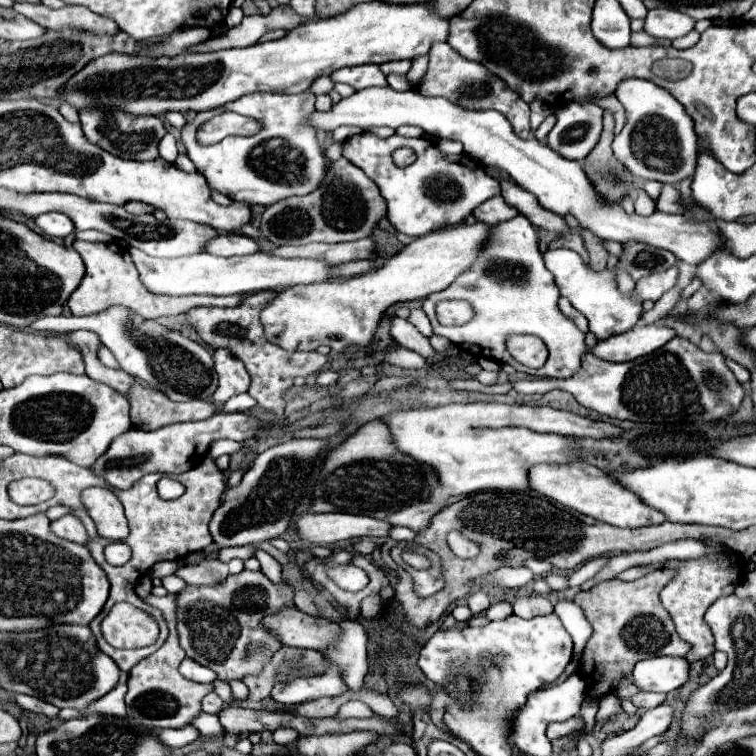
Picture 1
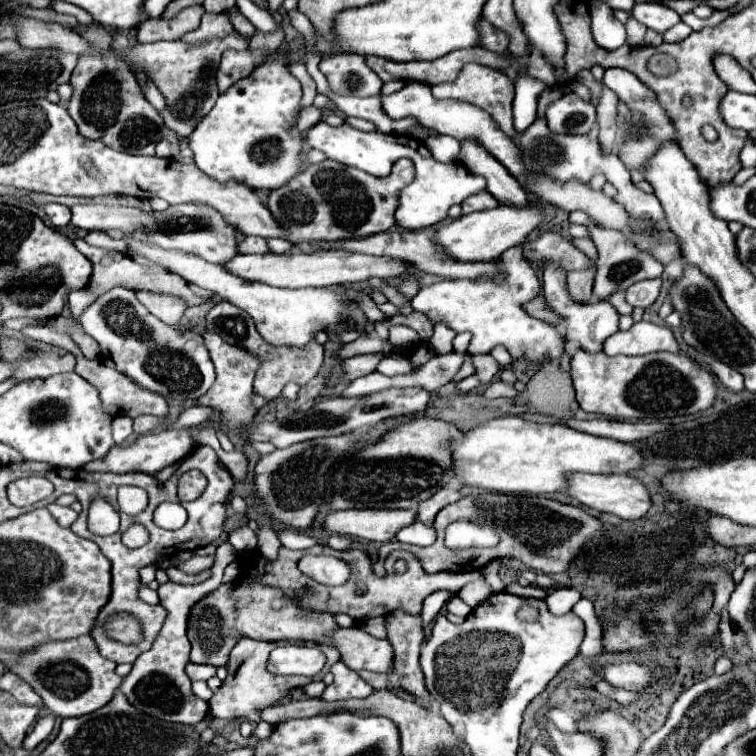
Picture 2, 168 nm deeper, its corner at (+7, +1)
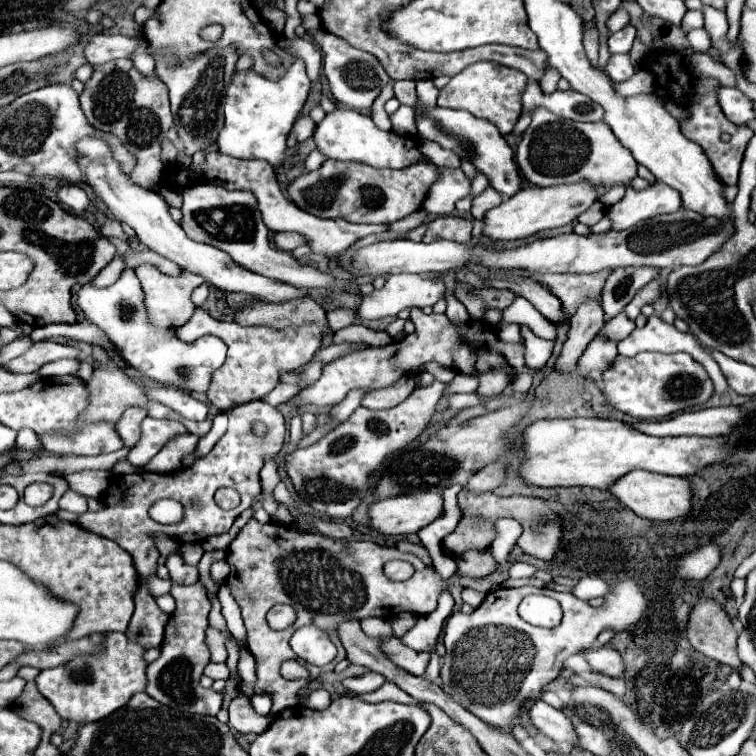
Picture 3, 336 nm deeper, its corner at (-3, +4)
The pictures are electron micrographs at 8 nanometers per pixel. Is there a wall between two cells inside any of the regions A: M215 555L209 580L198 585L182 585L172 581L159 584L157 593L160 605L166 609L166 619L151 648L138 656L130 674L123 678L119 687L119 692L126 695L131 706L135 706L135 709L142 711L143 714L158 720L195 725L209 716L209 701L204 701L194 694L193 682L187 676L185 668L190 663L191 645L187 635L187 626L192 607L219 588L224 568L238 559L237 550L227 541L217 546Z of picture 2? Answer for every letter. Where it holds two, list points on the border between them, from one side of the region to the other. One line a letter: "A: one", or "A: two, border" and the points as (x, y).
A: one

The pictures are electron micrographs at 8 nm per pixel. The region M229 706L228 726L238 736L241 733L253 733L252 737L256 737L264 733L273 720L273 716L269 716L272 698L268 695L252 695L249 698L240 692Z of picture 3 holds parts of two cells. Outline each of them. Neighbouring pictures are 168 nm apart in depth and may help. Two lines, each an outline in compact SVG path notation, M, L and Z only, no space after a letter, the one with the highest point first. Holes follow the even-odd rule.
M243 692L232 699L229 706L228 726L232 731L236 731L238 736L241 736L241 733L253 733L252 737L256 737L264 733L273 720L273 716L257 715L252 708L251 698Z
M252 695L251 705L257 715L269 716L272 706L272 698L268 695Z

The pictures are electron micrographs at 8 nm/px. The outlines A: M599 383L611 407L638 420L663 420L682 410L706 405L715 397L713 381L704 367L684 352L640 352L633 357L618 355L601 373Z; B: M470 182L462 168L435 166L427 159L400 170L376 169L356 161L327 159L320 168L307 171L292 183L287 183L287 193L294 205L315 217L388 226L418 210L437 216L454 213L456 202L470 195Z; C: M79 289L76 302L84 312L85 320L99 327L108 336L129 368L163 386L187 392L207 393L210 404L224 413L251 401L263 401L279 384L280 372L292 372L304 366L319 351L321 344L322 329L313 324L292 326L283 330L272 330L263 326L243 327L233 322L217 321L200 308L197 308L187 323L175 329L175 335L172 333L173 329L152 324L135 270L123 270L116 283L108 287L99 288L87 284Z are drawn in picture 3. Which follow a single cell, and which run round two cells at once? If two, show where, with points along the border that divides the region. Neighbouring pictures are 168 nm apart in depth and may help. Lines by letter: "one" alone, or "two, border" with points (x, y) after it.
A: one
B: two, border (437, 166), (438, 173), (424, 195), (420, 204), (421, 209)
C: two, border (176, 334), (185, 340), (214, 334), (226, 346), (225, 358), (212, 374), (207, 392)

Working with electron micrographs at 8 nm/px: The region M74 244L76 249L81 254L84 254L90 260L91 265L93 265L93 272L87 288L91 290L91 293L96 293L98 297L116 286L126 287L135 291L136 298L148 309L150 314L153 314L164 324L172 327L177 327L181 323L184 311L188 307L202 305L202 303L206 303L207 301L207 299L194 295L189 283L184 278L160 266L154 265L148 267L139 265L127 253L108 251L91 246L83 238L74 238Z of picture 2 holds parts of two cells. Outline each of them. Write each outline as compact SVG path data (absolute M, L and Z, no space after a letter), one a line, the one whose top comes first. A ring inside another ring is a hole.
M74 238L74 244L76 249L78 249L81 254L84 254L84 256L90 260L91 265L93 265L93 272L87 288L91 290L91 293L96 293L98 297L116 286L123 286L132 291L145 290L148 291L148 293L173 294L173 296L183 299L189 307L202 305L202 303L206 303L207 301L207 299L194 295L189 283L186 282L184 278L160 266L154 265L148 267L139 265L135 260L132 260L127 253L108 251L103 250L103 248L91 246L91 244L87 244L83 238Z
M135 290L135 295L150 314L172 327L177 327L181 323L184 311L189 307L183 299L173 296L173 294Z

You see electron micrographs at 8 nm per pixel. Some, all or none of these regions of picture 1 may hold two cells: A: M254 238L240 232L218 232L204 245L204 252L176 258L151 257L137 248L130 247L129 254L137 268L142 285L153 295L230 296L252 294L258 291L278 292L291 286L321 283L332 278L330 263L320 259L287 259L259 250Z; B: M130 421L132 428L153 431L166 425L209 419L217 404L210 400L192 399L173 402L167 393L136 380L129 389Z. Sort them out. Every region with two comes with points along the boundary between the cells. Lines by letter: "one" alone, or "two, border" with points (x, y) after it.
A: two, border (260, 250), (250, 254), (232, 256), (219, 256), (203, 252)
B: one

